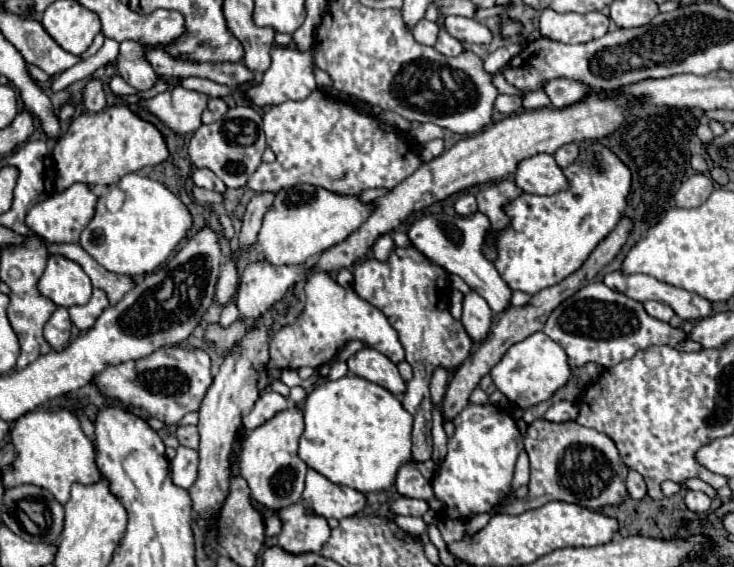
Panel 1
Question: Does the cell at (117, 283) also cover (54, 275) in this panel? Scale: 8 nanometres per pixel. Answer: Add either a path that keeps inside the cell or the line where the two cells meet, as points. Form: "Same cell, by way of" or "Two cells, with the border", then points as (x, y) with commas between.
Two cells, with the border (50, 254), (62, 254), (78, 262), (79, 266), (85, 271), (85, 274), (91, 279), (94, 288)

